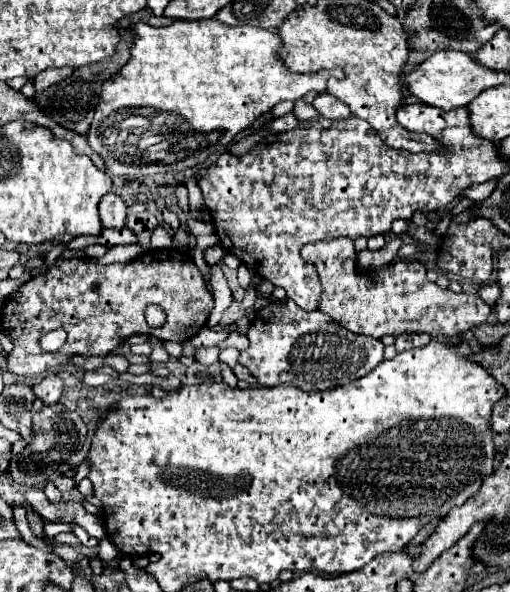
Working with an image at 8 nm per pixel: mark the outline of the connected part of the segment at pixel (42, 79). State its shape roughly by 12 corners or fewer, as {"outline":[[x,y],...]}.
{"outline":[[72,68],[42,70],[32,82],[36,92],[70,78]]}

